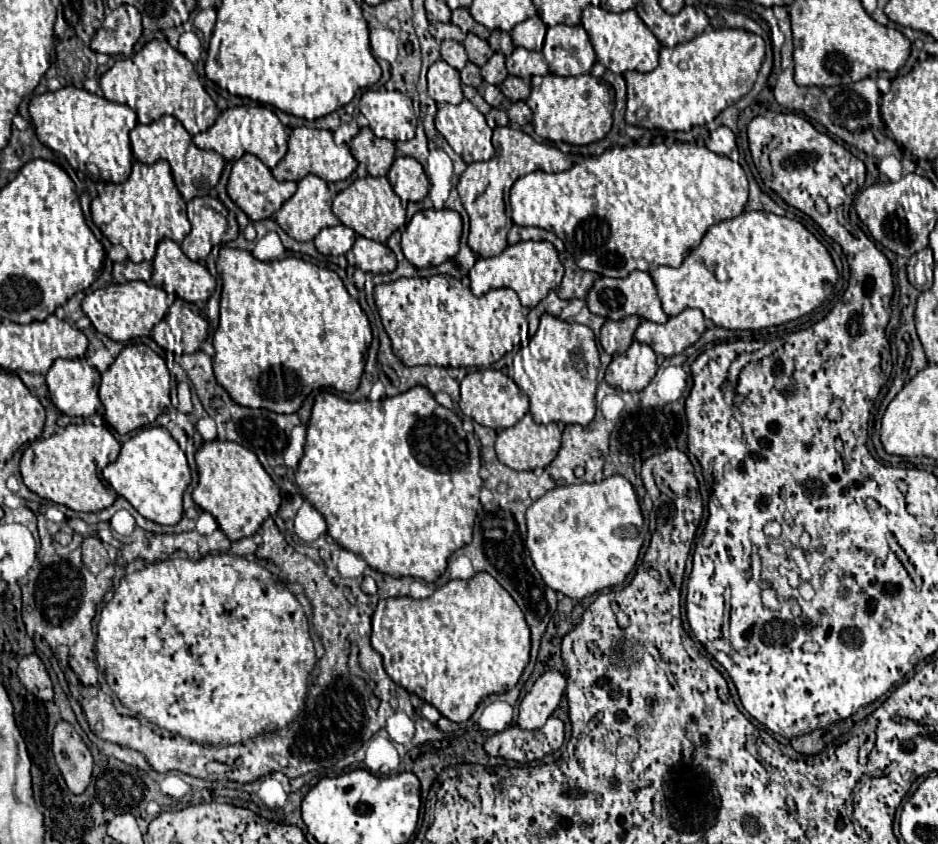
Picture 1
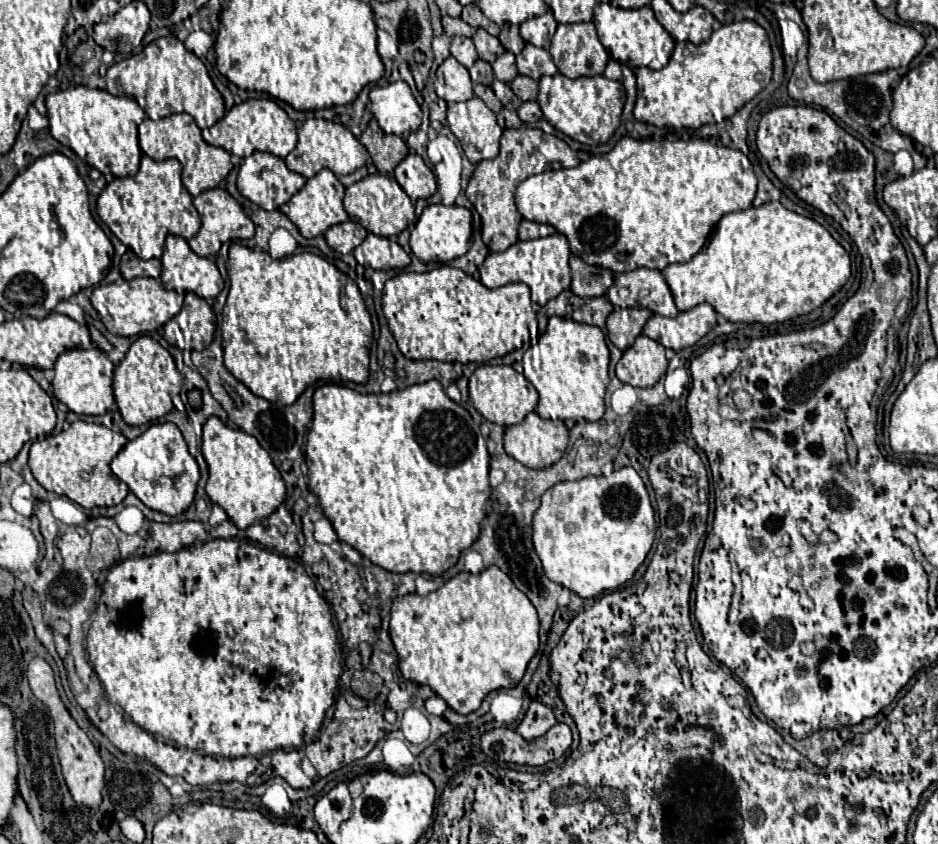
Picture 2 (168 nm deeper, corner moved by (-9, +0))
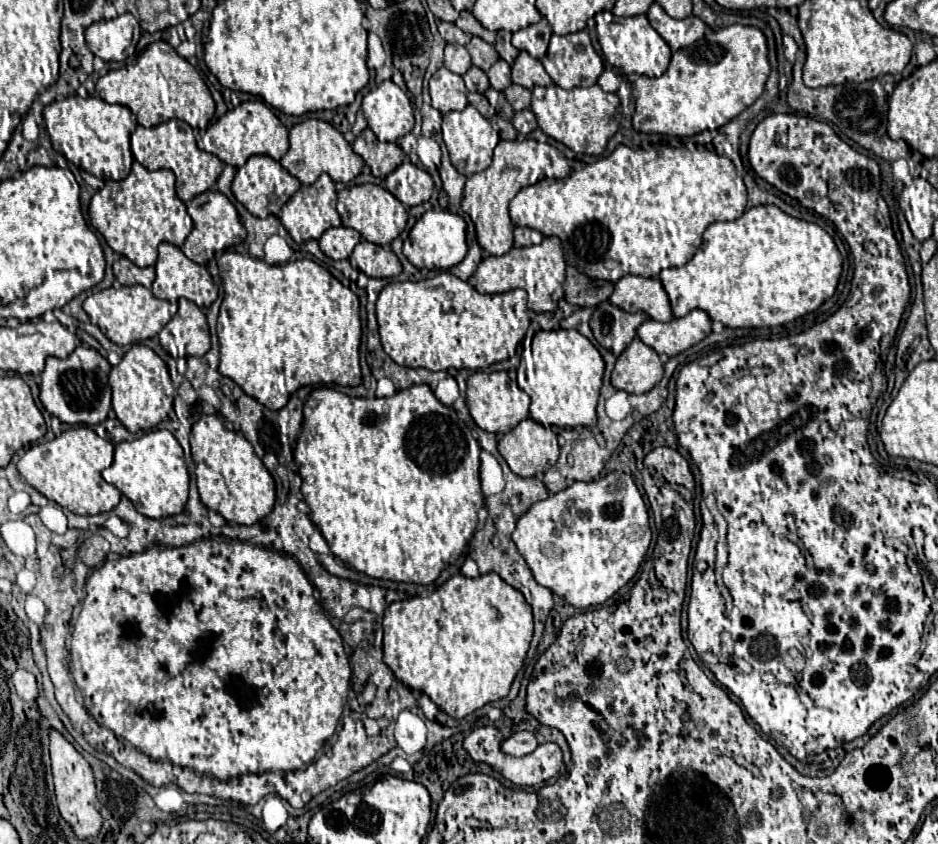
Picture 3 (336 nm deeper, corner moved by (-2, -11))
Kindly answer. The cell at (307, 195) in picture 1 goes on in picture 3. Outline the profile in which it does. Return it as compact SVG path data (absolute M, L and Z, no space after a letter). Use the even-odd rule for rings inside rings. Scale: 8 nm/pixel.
M321 174L317 178L315 184L311 186L301 186L291 198L289 202L283 206L281 210L281 222L283 226L287 228L287 232L291 234L291 238L301 244L301 242L307 242L311 238L319 238L325 230L333 228L333 226L341 226L341 218L335 210L335 202L337 202L337 194L335 194L335 184L331 180L329 174Z

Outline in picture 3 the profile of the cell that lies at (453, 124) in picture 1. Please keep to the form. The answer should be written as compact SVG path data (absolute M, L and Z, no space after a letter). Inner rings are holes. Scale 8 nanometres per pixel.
M467 106L461 112L449 112L443 116L443 142L449 150L449 158L455 170L463 176L471 176L475 172L485 170L491 164L493 148L499 142L499 134L491 128L489 120L479 114L477 108Z

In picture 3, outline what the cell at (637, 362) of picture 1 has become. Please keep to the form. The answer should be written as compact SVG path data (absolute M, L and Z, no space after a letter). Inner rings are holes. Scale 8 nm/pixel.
M635 338L615 362L611 384L629 394L645 394L663 378L663 362L659 354Z

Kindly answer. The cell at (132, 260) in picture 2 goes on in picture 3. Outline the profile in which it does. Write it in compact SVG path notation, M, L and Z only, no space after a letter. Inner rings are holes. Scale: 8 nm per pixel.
M125 256L113 264L113 270L115 270L115 278L117 278L123 286L141 284L141 286L151 288L153 280L155 280L155 268L153 268L153 266L139 268L139 266L135 266L131 260L127 260Z

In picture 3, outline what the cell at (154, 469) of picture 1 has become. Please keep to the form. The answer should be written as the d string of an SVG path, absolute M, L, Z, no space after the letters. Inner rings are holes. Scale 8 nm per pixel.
M155 430L155 432L143 434L141 438L137 438L133 442L117 444L113 464L103 470L103 478L109 484L113 484L115 488L119 488L121 494L125 494L133 502L133 506L147 518L167 518L167 516L181 514L187 504L189 474L187 474L187 466L185 466L185 458L183 458L183 448L169 430Z

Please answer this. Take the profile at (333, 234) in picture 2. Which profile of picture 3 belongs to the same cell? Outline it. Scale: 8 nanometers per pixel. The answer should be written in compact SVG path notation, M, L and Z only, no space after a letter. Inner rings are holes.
M337 226L337 228L329 228L321 238L321 250L325 252L325 256L333 258L333 260L347 260L353 252L353 248L361 242L361 234L353 228L347 226Z

